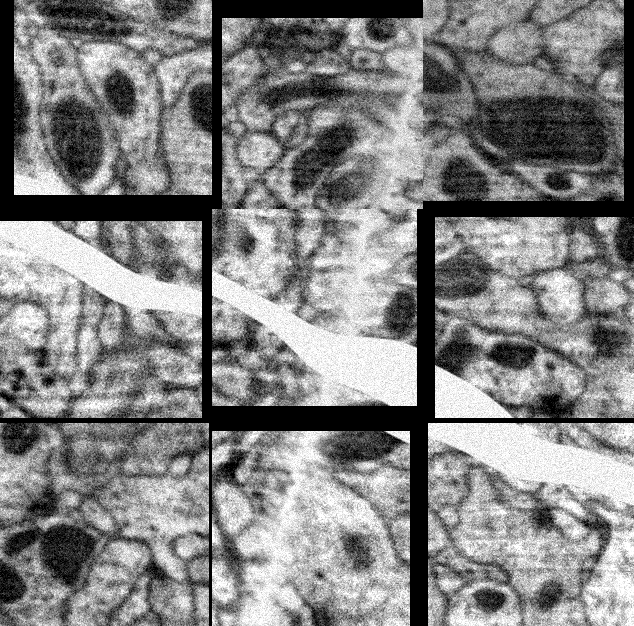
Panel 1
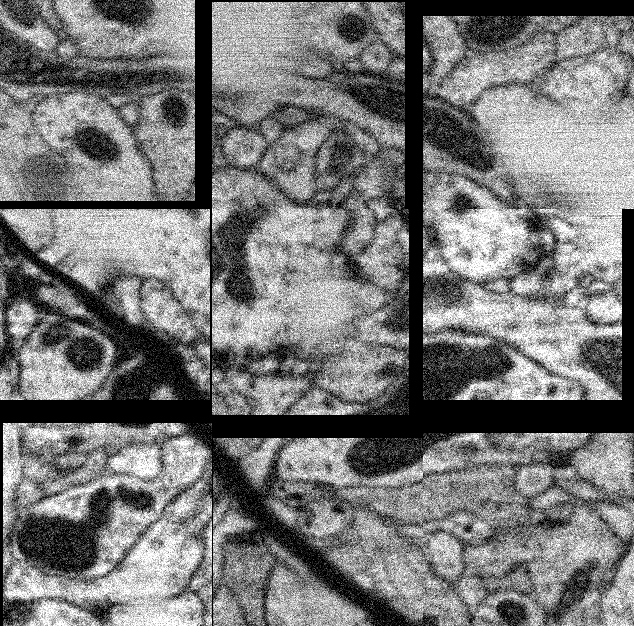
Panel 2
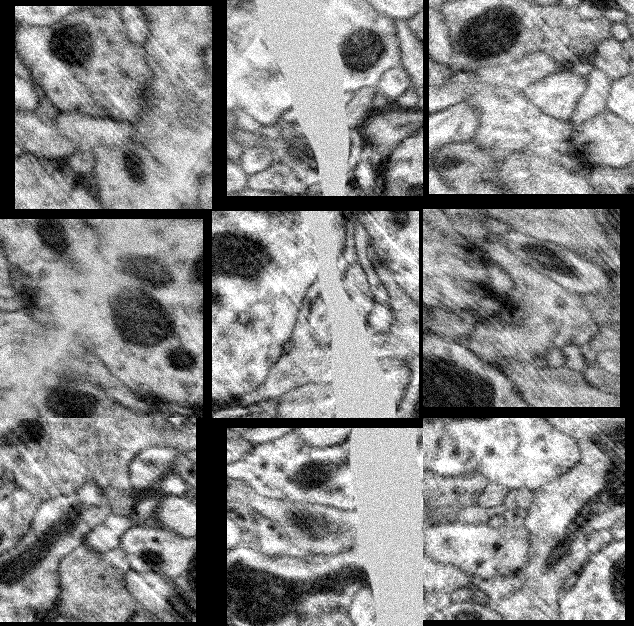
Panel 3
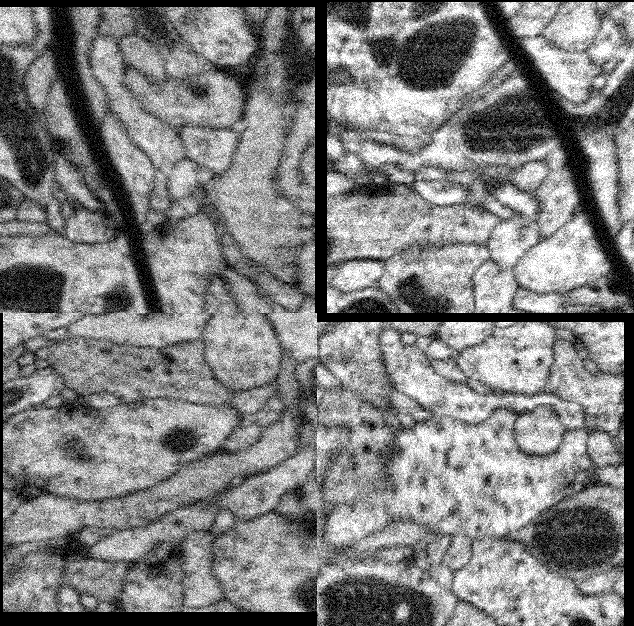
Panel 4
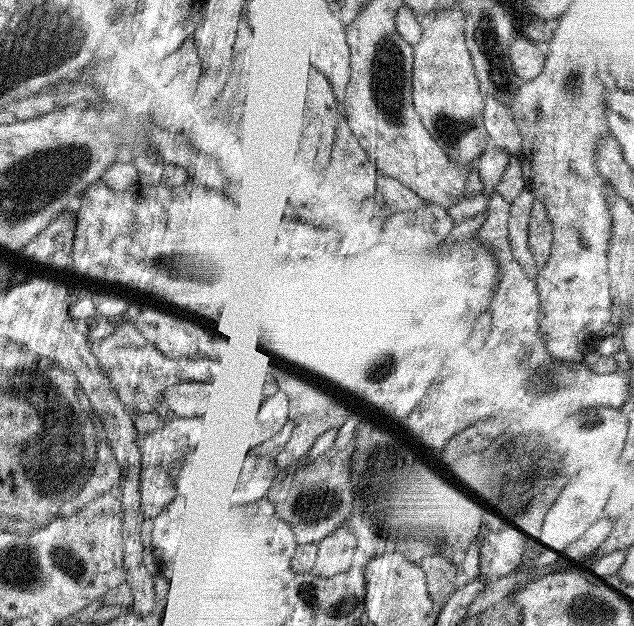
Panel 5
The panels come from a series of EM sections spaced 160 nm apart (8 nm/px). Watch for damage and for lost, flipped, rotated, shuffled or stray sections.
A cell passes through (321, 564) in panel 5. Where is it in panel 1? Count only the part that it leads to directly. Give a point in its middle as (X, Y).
(232, 508)

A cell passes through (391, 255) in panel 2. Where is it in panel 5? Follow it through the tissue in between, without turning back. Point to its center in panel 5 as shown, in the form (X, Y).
(316, 408)

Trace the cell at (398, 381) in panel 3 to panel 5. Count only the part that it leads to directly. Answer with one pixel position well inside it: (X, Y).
(187, 400)

